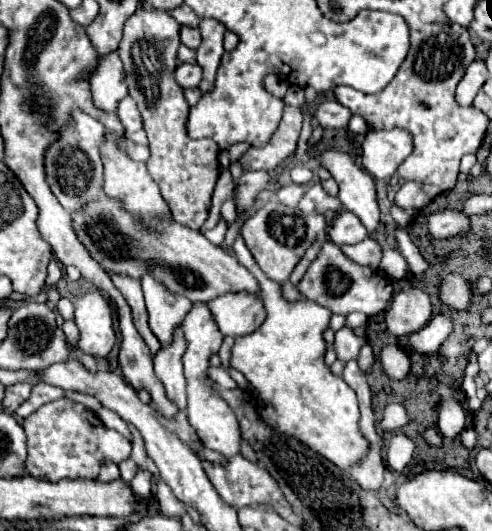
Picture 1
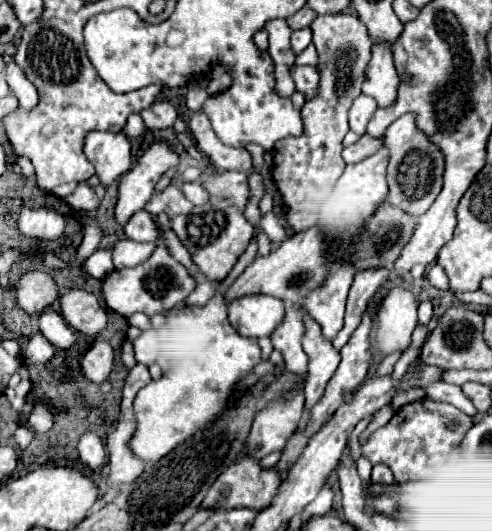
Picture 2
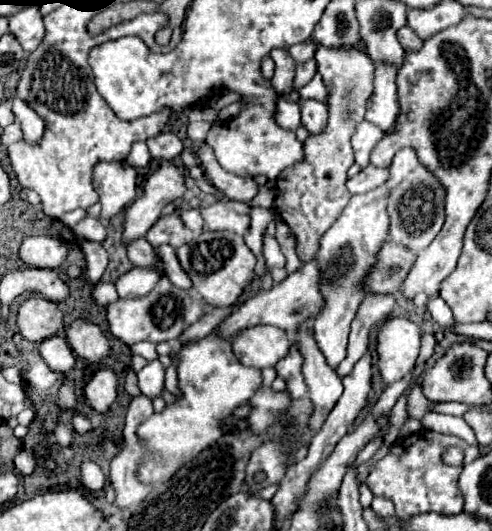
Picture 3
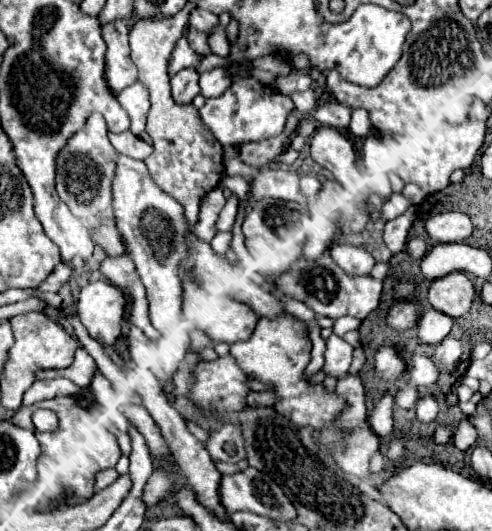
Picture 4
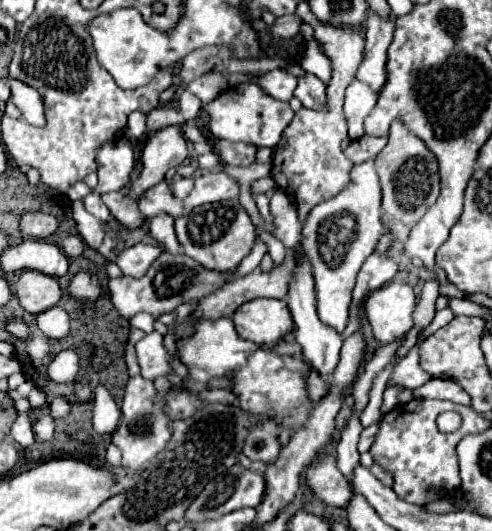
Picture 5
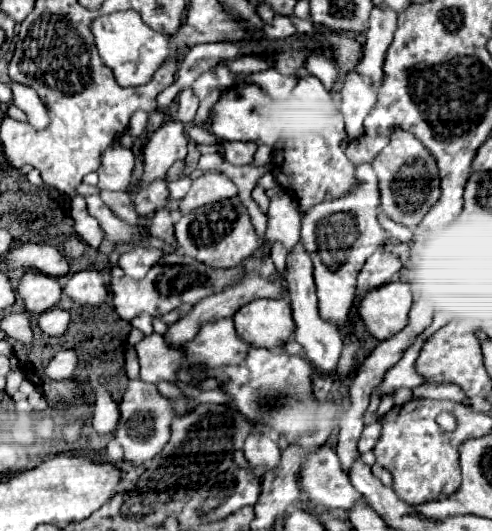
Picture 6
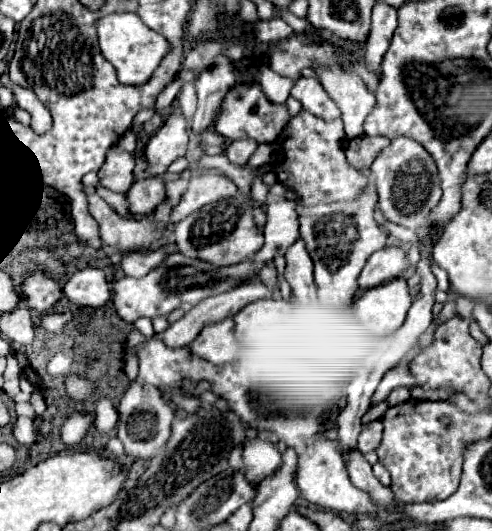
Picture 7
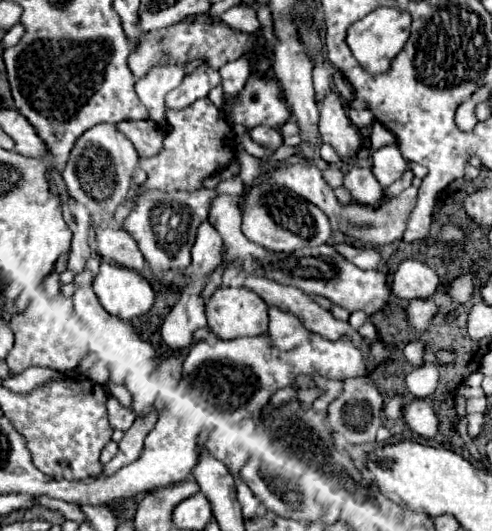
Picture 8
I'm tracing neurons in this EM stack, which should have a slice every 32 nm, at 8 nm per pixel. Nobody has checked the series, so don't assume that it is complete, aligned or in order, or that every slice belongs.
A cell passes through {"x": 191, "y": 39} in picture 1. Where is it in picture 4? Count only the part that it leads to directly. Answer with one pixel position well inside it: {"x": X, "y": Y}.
{"x": 197, "y": 40}

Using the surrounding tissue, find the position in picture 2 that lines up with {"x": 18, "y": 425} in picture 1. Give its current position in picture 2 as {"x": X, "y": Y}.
{"x": 473, "y": 425}

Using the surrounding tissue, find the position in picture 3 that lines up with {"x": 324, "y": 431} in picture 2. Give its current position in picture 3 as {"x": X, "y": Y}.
{"x": 325, "y": 462}

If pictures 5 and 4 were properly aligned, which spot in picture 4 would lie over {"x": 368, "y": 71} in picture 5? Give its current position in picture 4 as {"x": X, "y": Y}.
{"x": 126, "y": 68}

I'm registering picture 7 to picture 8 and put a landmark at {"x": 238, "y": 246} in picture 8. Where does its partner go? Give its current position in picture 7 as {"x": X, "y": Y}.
{"x": 266, "y": 259}

